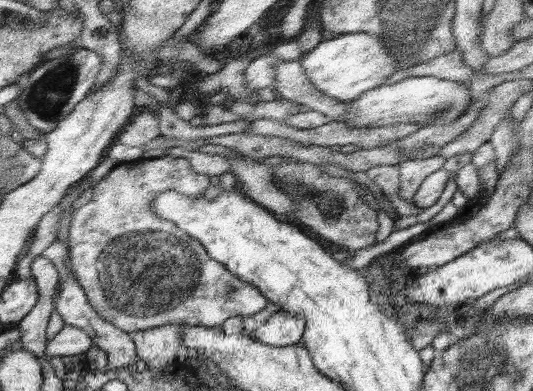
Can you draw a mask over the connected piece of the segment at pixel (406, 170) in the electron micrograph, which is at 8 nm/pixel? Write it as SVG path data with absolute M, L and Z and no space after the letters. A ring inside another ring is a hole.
M439 153L428 158L411 158L399 162L400 169L400 186L399 197L403 200L410 200L419 190L421 182L438 169L443 168L446 159Z

